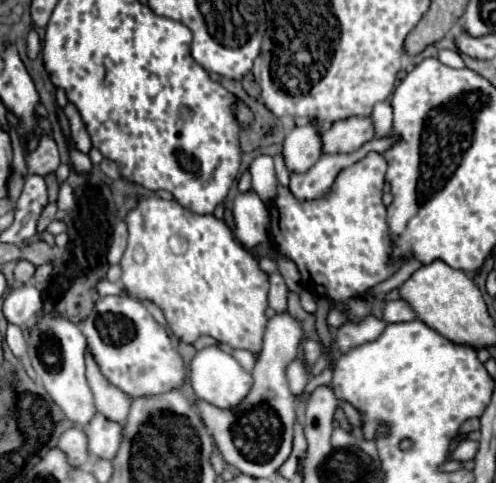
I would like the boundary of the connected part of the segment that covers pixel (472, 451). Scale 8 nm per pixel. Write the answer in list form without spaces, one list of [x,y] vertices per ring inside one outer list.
[[[462,440],[458,444],[458,448],[452,452],[452,458],[460,460],[460,462],[468,462],[468,460],[472,460],[476,456],[476,452],[478,452],[478,442],[474,442],[474,440]]]

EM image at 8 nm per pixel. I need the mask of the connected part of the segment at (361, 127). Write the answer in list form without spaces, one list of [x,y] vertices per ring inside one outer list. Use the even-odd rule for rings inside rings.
[[[350,116],[346,120],[336,120],[330,130],[322,134],[324,152],[346,154],[358,150],[364,142],[374,138],[374,122],[370,116]]]

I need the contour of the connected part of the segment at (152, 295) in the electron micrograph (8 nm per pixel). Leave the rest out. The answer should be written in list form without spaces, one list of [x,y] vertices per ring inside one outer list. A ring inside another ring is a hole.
[[[140,198],[138,206],[126,216],[128,222],[128,246],[122,256],[122,284],[132,298],[152,300],[166,314],[170,330],[186,344],[194,344],[200,336],[212,336],[232,348],[244,348],[254,354],[262,350],[262,338],[266,328],[266,292],[268,276],[258,268],[254,256],[250,256],[242,244],[234,238],[224,220],[214,216],[200,216],[186,212],[174,200],[152,198],[154,210],[148,198]]]

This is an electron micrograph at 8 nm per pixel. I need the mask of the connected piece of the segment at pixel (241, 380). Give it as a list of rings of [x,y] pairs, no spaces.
[[[216,346],[196,352],[194,360],[190,362],[190,382],[200,400],[218,408],[236,408],[252,388],[250,372],[246,372],[228,352],[222,352]]]

